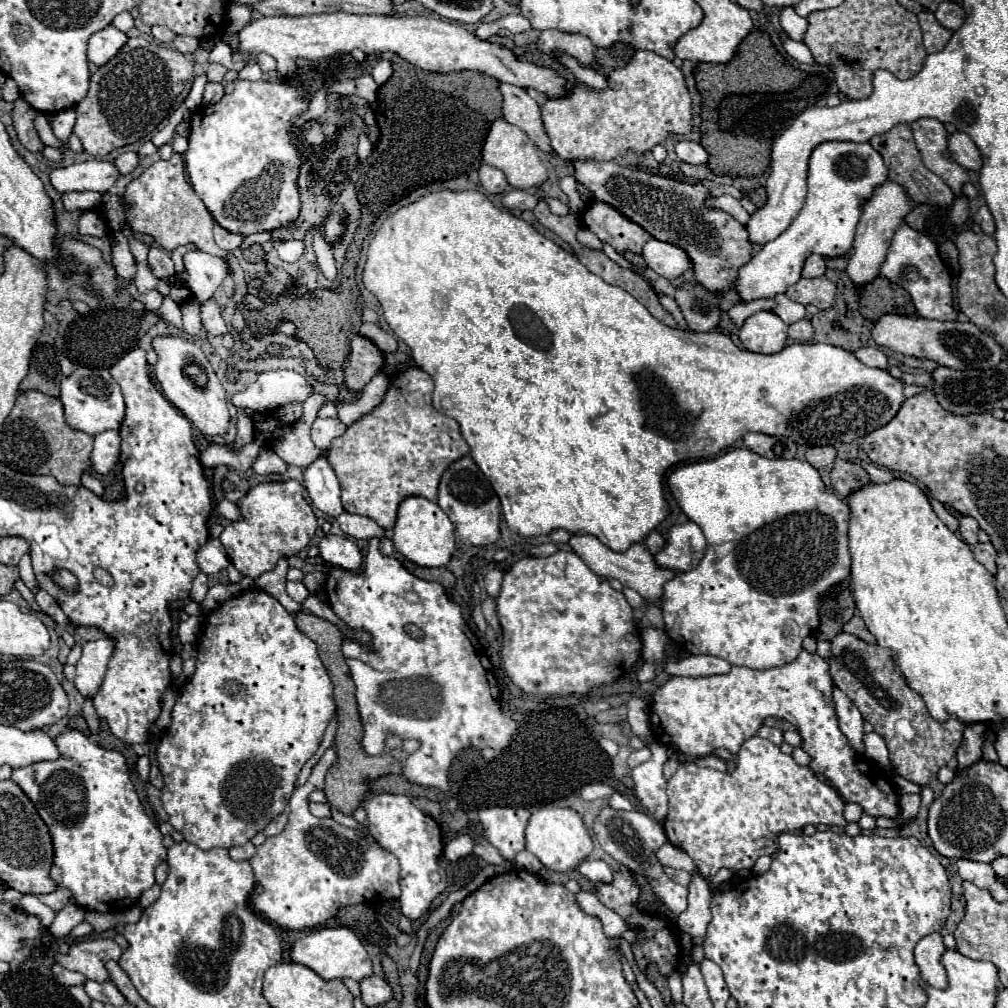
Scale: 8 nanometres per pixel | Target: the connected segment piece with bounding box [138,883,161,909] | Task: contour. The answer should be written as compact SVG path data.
M157 883L154 884L148 891L144 891L142 893L142 897L140 897L140 901L138 901L138 905L142 907L142 909L146 909L146 907L150 907L156 899L158 899L158 895L161 893L161 886Z

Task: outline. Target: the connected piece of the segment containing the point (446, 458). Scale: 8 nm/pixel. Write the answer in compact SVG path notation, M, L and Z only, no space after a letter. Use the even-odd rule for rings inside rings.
M408 367L390 379L384 401L368 415L352 423L328 449L328 461L342 487L342 505L348 513L374 519L392 529L396 509L404 497L420 495L436 501L438 481L444 469L470 453L460 425L432 407L432 377L418 367Z

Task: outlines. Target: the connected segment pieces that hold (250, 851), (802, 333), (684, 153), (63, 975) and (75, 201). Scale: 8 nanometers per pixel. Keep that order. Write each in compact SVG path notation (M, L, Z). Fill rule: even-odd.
M248 841L246 845L240 845L240 847L232 847L230 849L230 857L234 859L234 861L248 861L248 859L252 859L256 855L256 847Z
M800 319L800 321L792 323L788 329L788 337L792 341L810 341L812 335L814 335L814 327L812 327L810 319Z
M678 141L674 145L674 151L676 151L678 159L686 161L686 163L706 163L706 159L708 159L708 153L704 151L704 147L694 141Z
M58 965L52 967L52 973L54 973L54 979L64 985L64 987L74 987L74 985L84 985L86 983L86 977L82 973L76 973L76 971L68 971L68 969L62 969Z
M84 191L84 193L64 193L62 197L62 205L64 211L86 211L86 209L96 209L102 203L102 195L100 193L92 193L92 191Z

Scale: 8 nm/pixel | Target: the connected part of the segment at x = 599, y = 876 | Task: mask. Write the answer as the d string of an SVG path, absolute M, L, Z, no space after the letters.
M584 859L576 867L576 871L580 875L584 875L586 879L590 879L590 881L606 881L608 883L612 879L610 877L610 867L604 861L600 861L600 859Z

